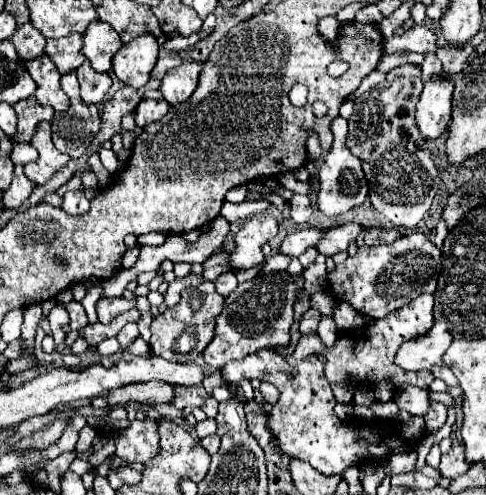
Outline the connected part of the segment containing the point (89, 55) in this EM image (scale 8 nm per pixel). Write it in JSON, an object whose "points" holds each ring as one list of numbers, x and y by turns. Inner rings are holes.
{"points":[[94,21,84,33,82,55,92,63,98,73,108,73,112,67,112,57,116,51,120,51,120,47,120,35,108,23]]}

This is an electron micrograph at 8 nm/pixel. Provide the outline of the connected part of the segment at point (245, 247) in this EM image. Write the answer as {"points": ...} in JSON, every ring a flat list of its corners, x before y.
{"points":[[264,211,248,219,246,225,234,235,236,249,230,255,232,269,248,269,258,263,258,257,262,261,262,245,270,243,278,235,278,231,280,223,276,221,276,217]]}

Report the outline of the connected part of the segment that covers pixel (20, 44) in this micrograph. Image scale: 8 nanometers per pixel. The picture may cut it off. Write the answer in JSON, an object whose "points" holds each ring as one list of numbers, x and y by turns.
{"points":[[32,23,18,27,16,33,12,35,12,43,16,45,20,59,24,59,24,61,30,61,30,59,44,55,44,47,46,47,46,39,42,37,40,31,36,31,32,27]]}

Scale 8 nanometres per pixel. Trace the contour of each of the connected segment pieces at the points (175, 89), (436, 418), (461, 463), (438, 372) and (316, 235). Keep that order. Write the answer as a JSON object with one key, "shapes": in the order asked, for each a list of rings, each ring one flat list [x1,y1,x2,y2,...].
{"shapes":[[[190,61,190,63,182,63,180,67,168,71,162,79,162,95,170,105,178,105,186,99,192,97,194,89,198,87,198,77,202,71,202,63]],[[432,403,432,407,430,407,432,411,428,411,426,413,426,433,428,435,432,435,432,433,436,433,442,425,444,425,444,421,446,421,446,407,442,405,442,403]],[[454,439,452,449,442,455,442,461,440,461,440,467,438,467,444,477,456,479,470,469,470,463,466,463,466,457,464,457,466,455,464,451,466,451,466,447,462,447,462,441]],[[432,367,432,373,436,379,442,379,446,385,458,385,454,373,448,367]],[[308,227,308,229,302,229,302,231,290,233,280,245,282,253,292,255,292,257,300,257,308,247,316,247,324,233,326,233,324,227]]]}

